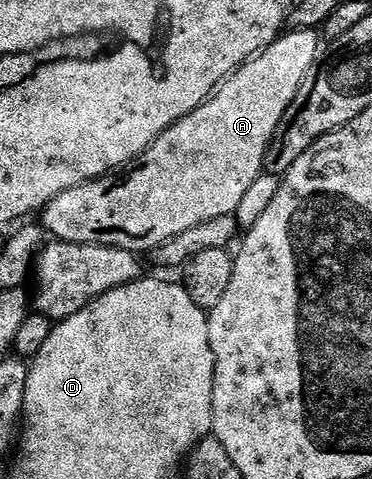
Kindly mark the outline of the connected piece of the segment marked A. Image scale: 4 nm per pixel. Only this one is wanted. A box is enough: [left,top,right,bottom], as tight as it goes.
[41,30,321,253]

